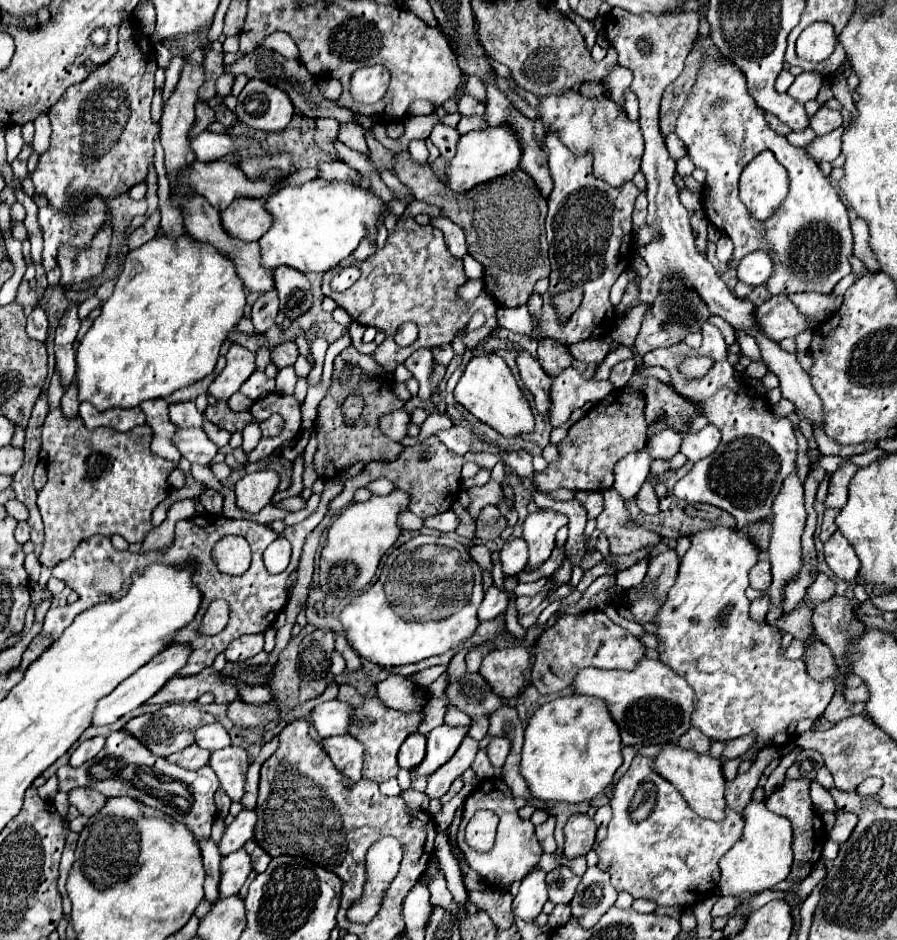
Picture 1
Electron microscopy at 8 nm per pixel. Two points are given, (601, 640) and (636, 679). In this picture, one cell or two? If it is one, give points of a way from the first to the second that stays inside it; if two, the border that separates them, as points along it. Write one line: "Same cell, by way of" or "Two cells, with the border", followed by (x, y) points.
Two cells, with the border (572, 687), (575, 676), (578, 676), (579, 672), (582, 672), (584, 669), (600, 668), (631, 671), (638, 668), (641, 660), (645, 657)

